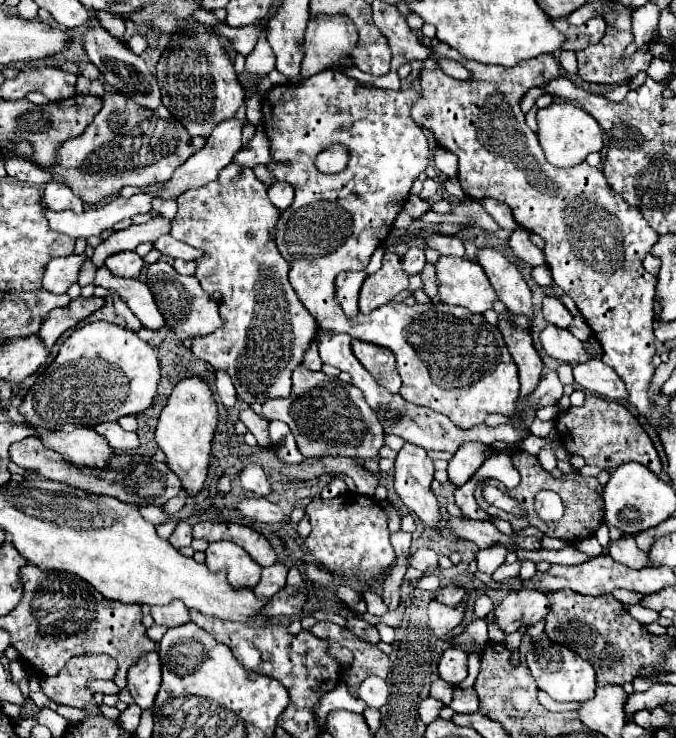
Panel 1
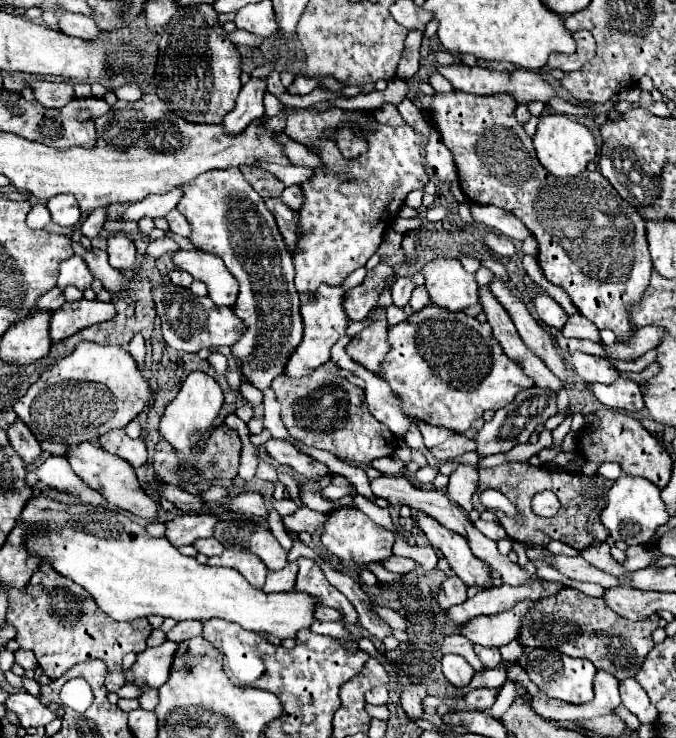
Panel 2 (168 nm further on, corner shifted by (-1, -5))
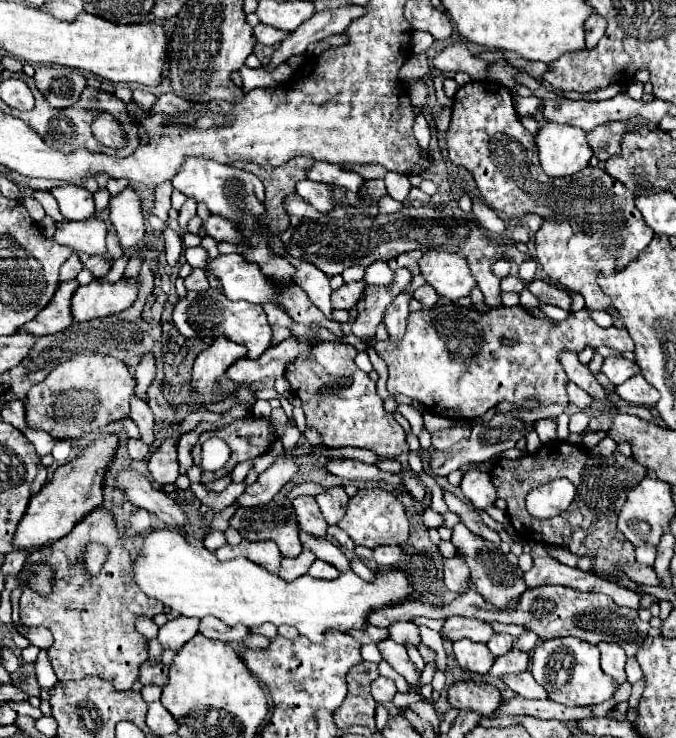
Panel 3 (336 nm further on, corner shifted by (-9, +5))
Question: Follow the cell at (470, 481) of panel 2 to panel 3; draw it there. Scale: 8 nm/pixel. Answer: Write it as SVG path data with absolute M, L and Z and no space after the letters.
M472 470L472 472L466 472L464 478L462 478L462 484L460 484L464 496L476 506L476 508L482 508L486 510L488 506L494 506L494 500L496 500L496 490L490 482L490 474L488 472L478 472L478 470Z

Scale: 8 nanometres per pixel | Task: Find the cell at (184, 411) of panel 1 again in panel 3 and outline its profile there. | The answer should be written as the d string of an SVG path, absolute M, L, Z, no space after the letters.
M226 336L214 338L214 342L196 356L192 370L192 386L200 394L216 392L216 380L224 376L224 372L242 356L246 356L246 348L230 342Z

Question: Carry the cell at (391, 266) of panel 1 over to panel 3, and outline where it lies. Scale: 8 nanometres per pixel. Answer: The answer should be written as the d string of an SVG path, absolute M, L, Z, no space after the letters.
M350 282L350 284L342 284L338 290L332 292L332 306L336 310L350 310L358 298L362 296L366 282Z

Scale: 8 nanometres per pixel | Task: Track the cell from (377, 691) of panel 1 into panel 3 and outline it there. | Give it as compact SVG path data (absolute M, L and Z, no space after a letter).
M378 676L374 682L372 682L372 698L382 704L390 715L394 718L401 714L401 711L392 704L392 698L396 696L396 686L390 678L384 678L384 676Z

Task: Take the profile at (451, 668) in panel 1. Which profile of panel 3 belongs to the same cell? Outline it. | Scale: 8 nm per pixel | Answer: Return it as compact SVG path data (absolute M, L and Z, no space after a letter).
M468 638L454 642L454 654L456 654L458 664L464 670L478 672L478 674L486 674L496 660L496 656L488 650L486 644L478 644L478 642L472 642Z

